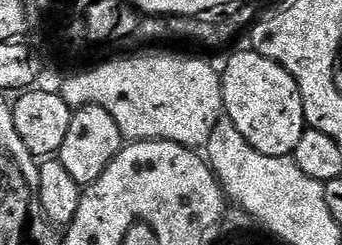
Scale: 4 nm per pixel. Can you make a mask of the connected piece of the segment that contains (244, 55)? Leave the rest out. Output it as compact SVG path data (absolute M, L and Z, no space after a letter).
M252 50L237 52L223 67L221 89L224 115L251 147L268 156L292 156L307 125L299 86L286 68Z

